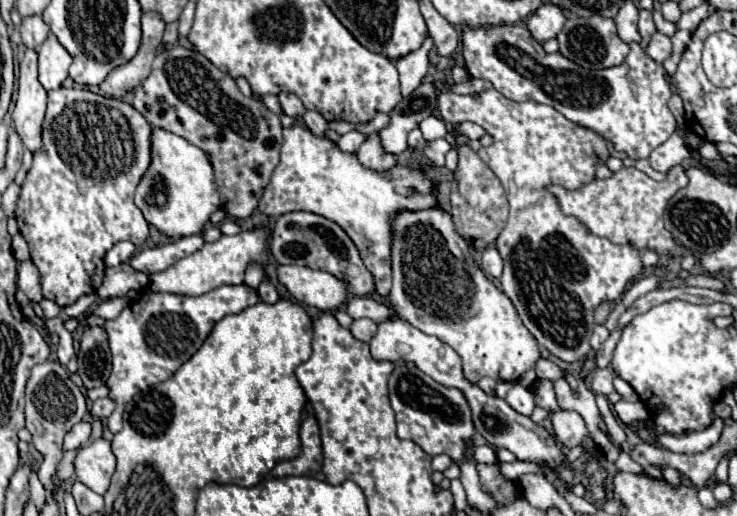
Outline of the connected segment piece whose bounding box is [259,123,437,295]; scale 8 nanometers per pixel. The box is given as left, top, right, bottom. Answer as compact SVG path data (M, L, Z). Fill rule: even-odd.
M293 123L283 129L283 147L281 161L275 167L269 185L263 191L259 201L259 211L269 217L279 217L291 211L311 211L335 221L357 245L365 267L371 271L375 279L375 289L379 295L387 295L391 289L391 225L389 219L393 213L401 209L427 209L437 205L437 197L431 193L431 181L419 167L393 167L389 173L377 173L365 169L357 157L339 151L339 147L331 139L315 137L305 125Z

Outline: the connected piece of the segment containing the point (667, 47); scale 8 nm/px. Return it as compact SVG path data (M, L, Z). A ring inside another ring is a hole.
M655 31L651 35L651 41L647 45L647 55L659 63L663 63L665 59L669 59L671 55L671 39L659 31Z

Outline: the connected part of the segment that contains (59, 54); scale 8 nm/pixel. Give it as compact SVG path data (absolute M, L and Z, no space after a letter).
M49 33L47 41L37 49L39 53L39 81L49 89L57 89L67 79L67 69L71 65L71 55L63 45L59 45L57 37Z

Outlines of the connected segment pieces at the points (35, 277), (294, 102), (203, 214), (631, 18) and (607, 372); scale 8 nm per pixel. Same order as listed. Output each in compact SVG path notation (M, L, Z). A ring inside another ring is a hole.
M23 261L19 265L17 277L19 277L17 285L29 297L29 301L41 301L41 295L37 297L37 293L35 293L35 291L41 291L41 285L39 285L39 271L33 265L33 261ZM31 295L35 295L35 297L31 297Z
M279 93L279 101L281 101L281 107L283 111L293 117L293 119L301 119L305 115L305 107L303 103L299 101L299 97L295 97L293 93Z
M153 127L151 163L135 191L135 205L145 219L169 237L187 237L203 231L209 215L219 209L219 193L207 155L187 139Z
M627 1L617 17L615 17L615 25L617 25L617 33L625 43L639 43L639 29L637 29L637 7L633 1Z
M609 367L595 371L591 379L591 391L603 393L603 395L609 395L613 391L613 371Z

